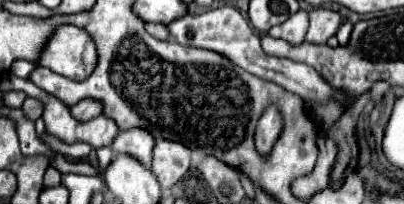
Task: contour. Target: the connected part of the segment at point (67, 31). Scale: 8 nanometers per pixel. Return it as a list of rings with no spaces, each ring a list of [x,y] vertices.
[[[58,25],[48,37],[36,65],[80,81],[96,67],[96,47],[92,39],[88,39],[88,33],[76,25]]]

